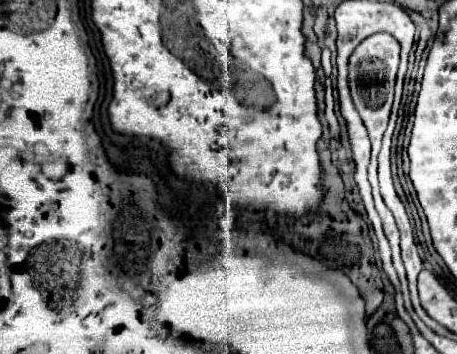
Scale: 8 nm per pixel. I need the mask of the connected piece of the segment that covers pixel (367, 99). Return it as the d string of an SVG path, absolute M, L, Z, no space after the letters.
M375 33L371 37L367 37L351 55L349 59L349 89L351 89L351 97L353 103L369 131L369 139L373 145L371 151L371 165L369 165L369 183L373 187L373 199L375 199L375 207L379 211L379 217L383 219L383 229L385 235L391 243L393 249L393 259L399 259L399 229L395 225L395 219L391 215L391 211L385 207L381 193L379 193L379 183L377 183L377 153L381 149L381 137L387 129L387 121L389 121L389 111L391 111L391 103L393 103L393 85L395 85L395 75L397 75L397 67L399 67L399 43L393 39L393 35L389 33Z

